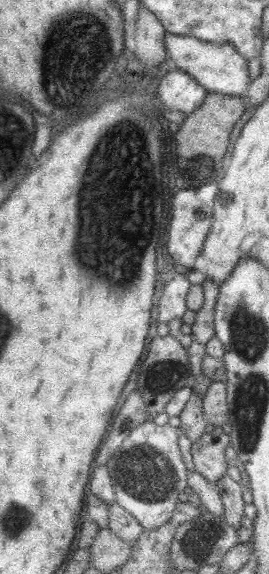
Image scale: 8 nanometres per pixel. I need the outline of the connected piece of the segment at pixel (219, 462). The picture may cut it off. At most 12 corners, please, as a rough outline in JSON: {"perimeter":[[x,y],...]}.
{"perimeter":[[220,427],[190,445],[194,471],[216,484],[226,475],[230,436]]}

